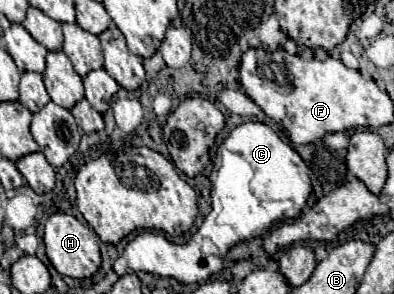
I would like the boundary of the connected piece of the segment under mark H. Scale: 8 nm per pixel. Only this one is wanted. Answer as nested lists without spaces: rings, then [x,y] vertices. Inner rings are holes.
[[[67,213],[51,215],[47,219],[47,223],[45,223],[43,241],[45,241],[45,249],[47,249],[47,257],[49,257],[51,265],[61,275],[91,277],[99,269],[99,265],[101,265],[99,247],[97,247],[97,241],[95,241],[91,229],[85,227],[83,223],[79,223],[73,215],[67,215]]]

